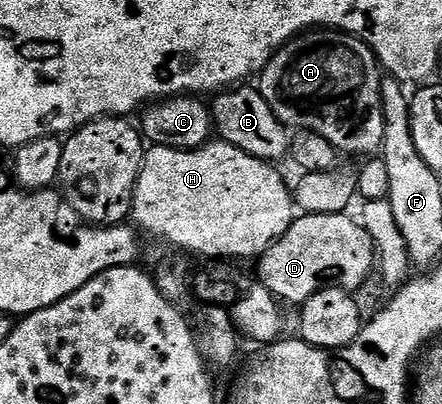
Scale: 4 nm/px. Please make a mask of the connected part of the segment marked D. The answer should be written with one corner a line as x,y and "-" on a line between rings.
342,212
297,215
290,230
286,230
286,234
282,234
282,238
275,240
258,258
259,283
264,284
277,301
295,306
304,305
311,296
331,284
345,290
362,287
377,267
378,253
361,221
350,217

